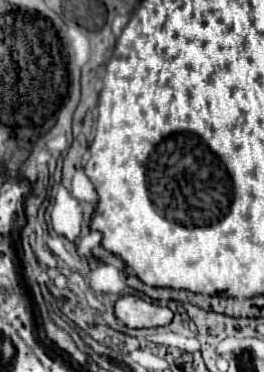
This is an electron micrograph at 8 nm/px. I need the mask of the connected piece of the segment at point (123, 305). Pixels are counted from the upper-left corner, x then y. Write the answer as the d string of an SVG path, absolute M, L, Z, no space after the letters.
M123 295L115 303L115 317L131 329L149 329L169 325L173 313L167 307L147 303L135 295Z

